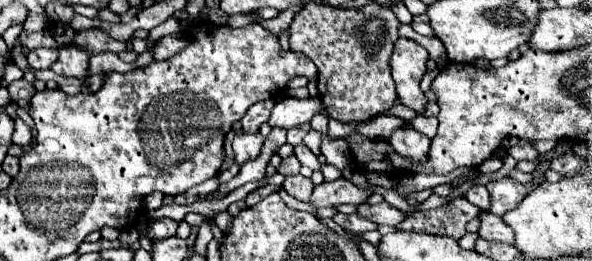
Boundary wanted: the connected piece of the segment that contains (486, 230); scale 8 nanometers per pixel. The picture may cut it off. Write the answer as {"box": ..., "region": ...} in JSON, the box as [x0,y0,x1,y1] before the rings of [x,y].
{"box":[478,212,512,244],"region":[[[480,212],[478,236],[484,238],[484,240],[512,244],[512,232],[510,232],[510,228],[504,224],[504,220],[500,216],[494,216],[492,212]]]}

